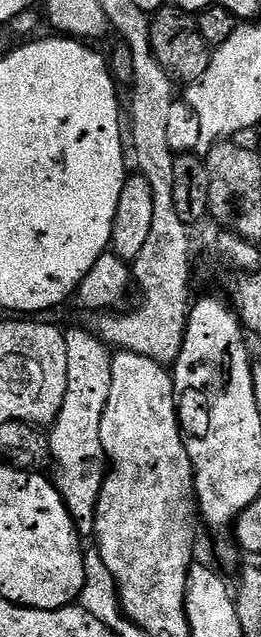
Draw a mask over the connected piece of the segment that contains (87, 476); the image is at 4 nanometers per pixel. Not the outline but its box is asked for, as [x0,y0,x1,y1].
[49,329,112,536]

